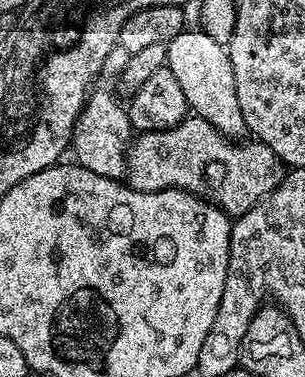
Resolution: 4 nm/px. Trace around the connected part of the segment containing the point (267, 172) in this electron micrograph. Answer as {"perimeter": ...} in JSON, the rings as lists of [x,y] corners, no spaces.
{"perimeter":[[[196,115],[186,116],[180,125],[170,129],[137,133],[125,154],[125,168],[130,189],[144,193],[185,189],[196,197],[212,201],[233,219],[251,211],[251,207],[268,197],[287,172],[271,147],[256,139],[238,143]]]}

